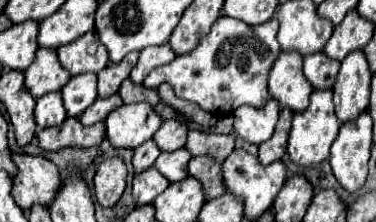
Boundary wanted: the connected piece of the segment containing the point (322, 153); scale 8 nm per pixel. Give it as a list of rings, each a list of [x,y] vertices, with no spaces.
[[[314,90],[310,96],[310,106],[304,112],[294,112],[290,140],[288,140],[288,154],[296,164],[302,166],[316,166],[322,160],[330,158],[330,146],[336,140],[340,130],[340,122],[336,120],[332,92],[330,90]]]

